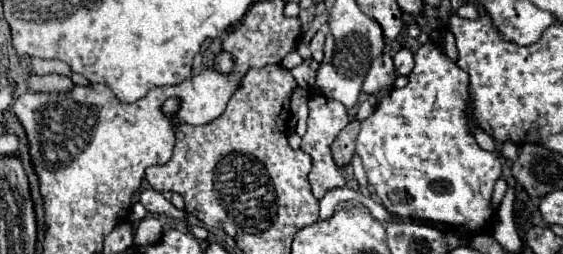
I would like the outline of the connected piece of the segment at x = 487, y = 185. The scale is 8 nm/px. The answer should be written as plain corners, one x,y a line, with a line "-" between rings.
444,36
424,42
414,54
416,66
408,76
408,84
402,90
392,90
382,96
372,116
360,124
356,140
356,152
364,164
366,178
374,186
374,192
382,200
384,208
400,218
426,218
432,222
444,222
454,226
468,226
468,234
486,230
492,222
494,208
490,196
494,184
502,176
502,166
496,154
482,150
468,130
464,118
464,94
468,96
468,76
460,70
444,50

